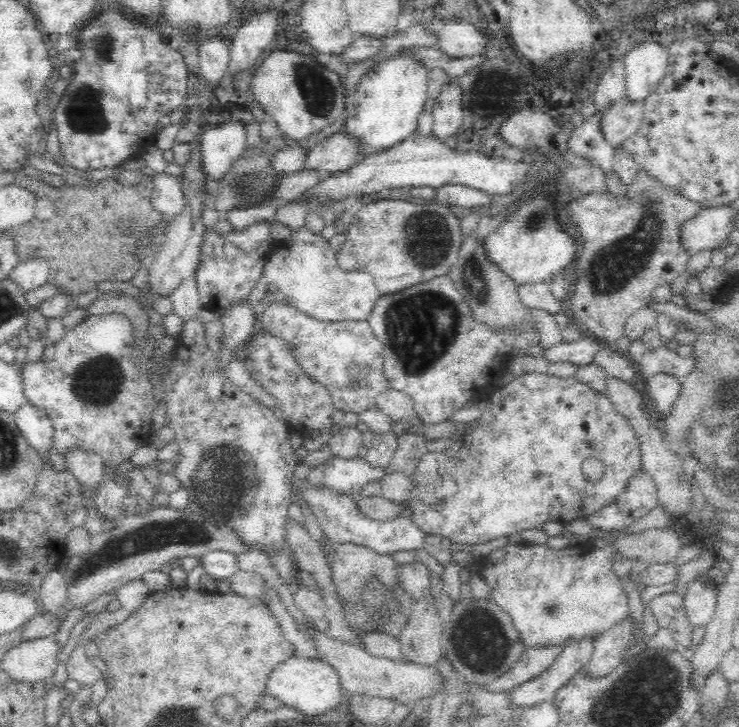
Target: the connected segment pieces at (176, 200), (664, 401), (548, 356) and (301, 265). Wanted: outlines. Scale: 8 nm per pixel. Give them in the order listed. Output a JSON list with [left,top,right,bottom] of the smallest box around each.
[[151,173,185,222],[645,374,681,418],[538,336,599,368],[247,226,378,322]]

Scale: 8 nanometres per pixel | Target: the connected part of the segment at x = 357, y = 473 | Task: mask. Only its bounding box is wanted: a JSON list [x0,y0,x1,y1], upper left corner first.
[322,456,386,495]

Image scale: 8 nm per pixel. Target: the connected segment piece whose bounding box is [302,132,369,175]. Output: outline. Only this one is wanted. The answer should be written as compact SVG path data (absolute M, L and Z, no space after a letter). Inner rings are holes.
M337 132L315 144L306 152L302 170L314 170L322 175L334 173L354 166L361 157L368 155L368 153L358 152L352 137Z

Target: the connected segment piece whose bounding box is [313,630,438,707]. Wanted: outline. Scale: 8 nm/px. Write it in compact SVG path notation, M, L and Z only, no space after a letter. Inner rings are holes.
M314 631L317 638L318 650L323 660L335 669L339 676L339 683L346 696L364 695L394 701L396 704L411 706L418 700L436 690L436 669L416 663L396 663L384 657L374 657L368 651L336 641L324 632Z

